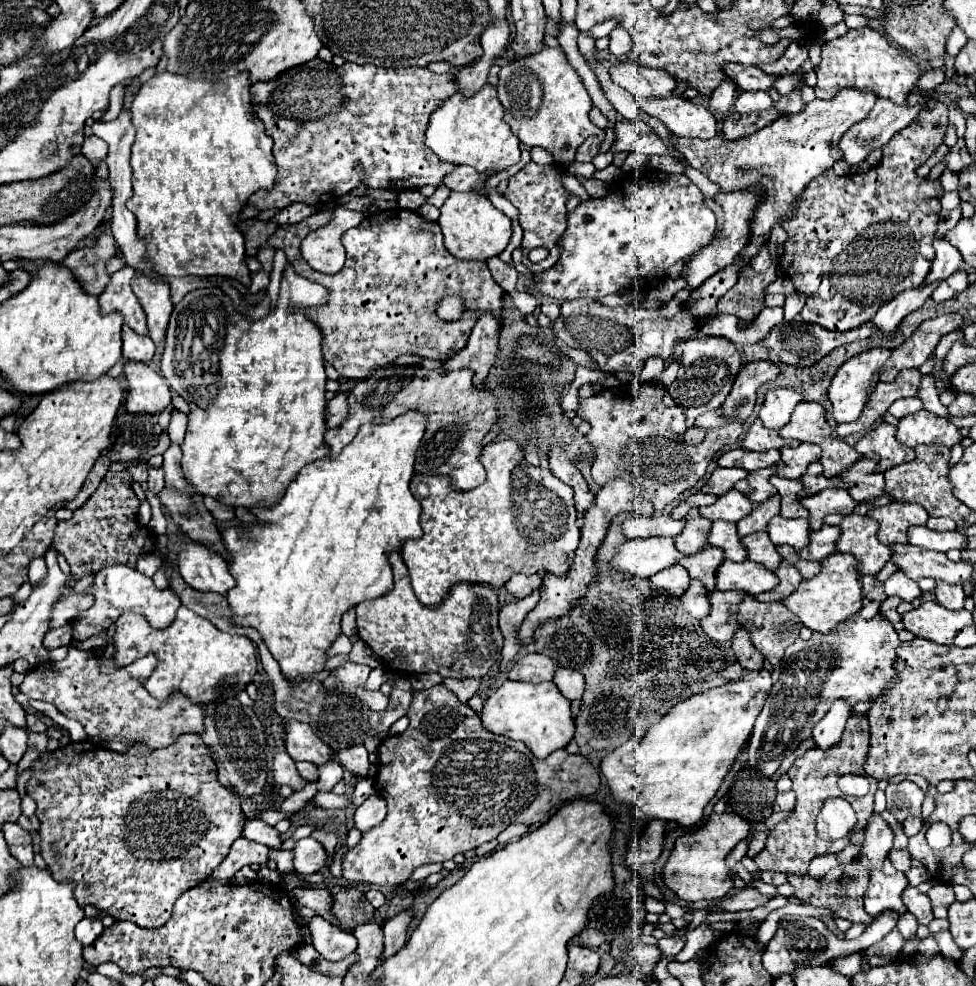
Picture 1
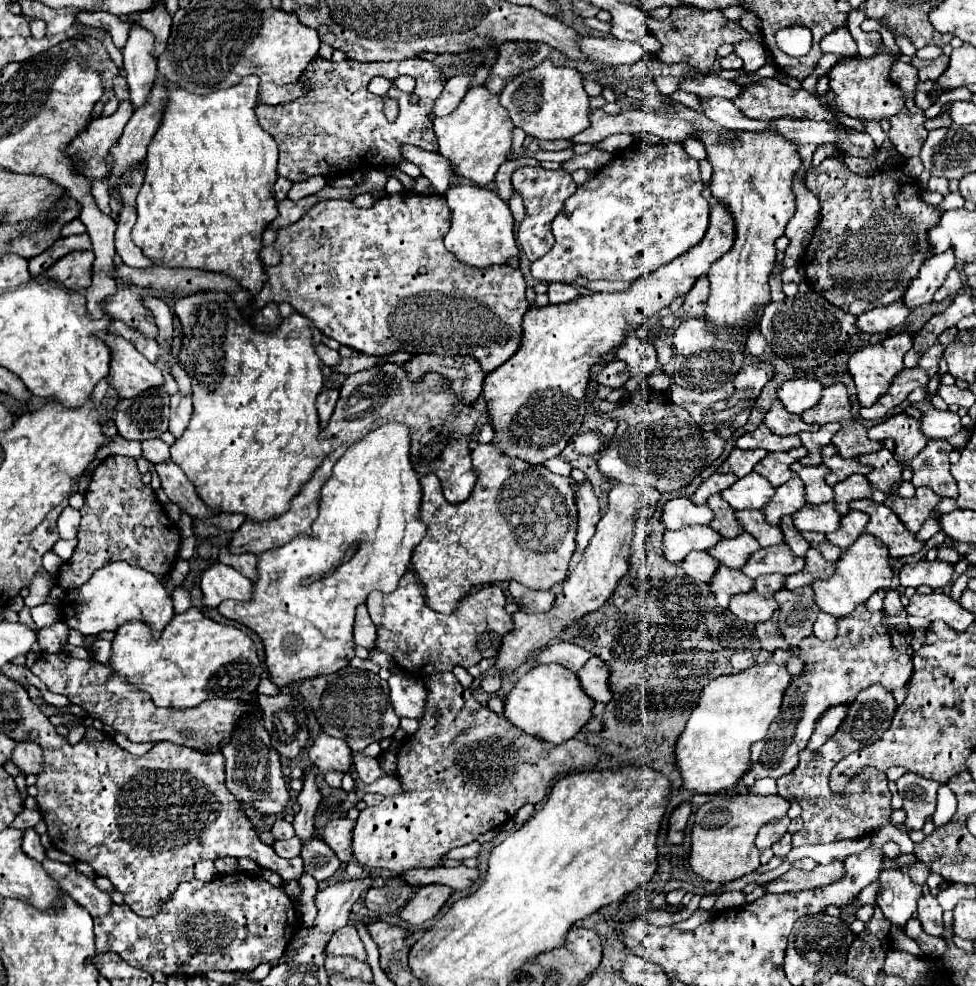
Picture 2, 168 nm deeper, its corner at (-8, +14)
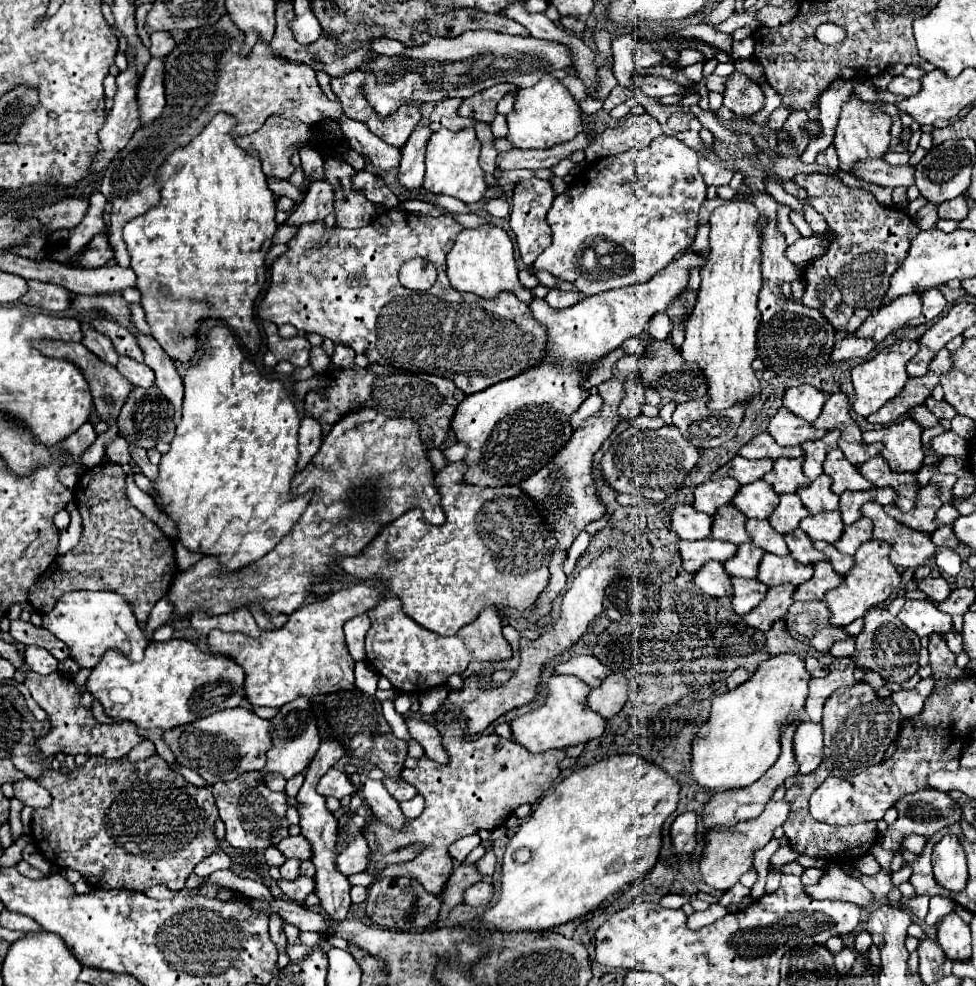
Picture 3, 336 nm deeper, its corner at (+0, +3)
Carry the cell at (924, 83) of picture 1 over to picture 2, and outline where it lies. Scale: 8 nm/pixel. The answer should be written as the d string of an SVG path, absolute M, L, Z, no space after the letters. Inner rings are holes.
M943 54L939 58L935 58L935 60L919 60L919 58L913 58L911 64L917 68L921 82L925 82L925 80L933 80L935 82L945 72L945 68L949 64L949 56Z

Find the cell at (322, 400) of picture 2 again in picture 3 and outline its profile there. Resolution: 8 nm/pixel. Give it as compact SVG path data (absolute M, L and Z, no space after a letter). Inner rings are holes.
M303 417L301 429L299 429L299 463L297 463L297 469L303 469L311 461L311 457L319 451L319 445L321 445L321 425L311 417Z

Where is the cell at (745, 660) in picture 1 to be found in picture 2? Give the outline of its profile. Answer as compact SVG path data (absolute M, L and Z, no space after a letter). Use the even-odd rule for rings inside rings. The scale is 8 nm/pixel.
M779 610L773 614L771 620L757 624L757 636L763 644L765 650L777 650L777 648L791 648L783 638L781 632L777 628L777 620L779 620Z

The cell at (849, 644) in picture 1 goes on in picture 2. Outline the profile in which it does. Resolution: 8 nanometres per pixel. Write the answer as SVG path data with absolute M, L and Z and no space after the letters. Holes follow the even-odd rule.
M861 606L861 608L855 608L849 616L839 618L839 634L835 640L821 642L819 638L809 636L809 640L803 640L799 644L799 656L805 660L805 672L801 676L793 678L793 684L787 688L785 698L783 698L781 716L777 716L777 720L771 724L767 736L751 748L753 764L751 764L751 770L741 778L741 786L753 788L753 782L759 778L775 778L777 780L779 776L793 772L799 762L799 752L801 752L801 748L807 746L807 742L813 734L813 728L815 728L817 720L821 718L821 712L829 710L831 706L839 706L839 704L849 706L863 688L869 688L873 684L883 684L887 690L895 690L895 688L903 688L909 682L909 678L913 674L913 662L911 662L913 652L899 654L897 650L893 650L891 634L887 634L887 628L883 626L883 618L885 618L883 610L869 612L865 606Z

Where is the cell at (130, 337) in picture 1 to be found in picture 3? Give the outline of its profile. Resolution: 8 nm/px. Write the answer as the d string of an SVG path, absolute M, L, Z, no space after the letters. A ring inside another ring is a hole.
M121 355L119 357L119 363L117 363L117 369L137 387L151 387L153 381L155 381L155 375L153 371L145 365L145 363L139 363L135 359L129 359L127 355Z

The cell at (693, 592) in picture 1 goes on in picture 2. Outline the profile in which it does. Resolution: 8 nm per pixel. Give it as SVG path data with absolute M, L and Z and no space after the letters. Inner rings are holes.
M719 568L717 576L711 582L711 590L715 594L715 600L719 606L727 608L729 600L737 594L747 594L751 592L755 586L755 580L751 580L749 576L745 576L741 570L733 570L733 568Z

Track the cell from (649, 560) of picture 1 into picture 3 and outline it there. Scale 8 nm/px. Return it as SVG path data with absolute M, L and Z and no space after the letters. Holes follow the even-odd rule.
M703 539L703 541L679 541L679 553L681 553L681 565L685 571L695 573L703 563L717 559L727 561L735 555L737 545L727 541L715 541L715 539Z

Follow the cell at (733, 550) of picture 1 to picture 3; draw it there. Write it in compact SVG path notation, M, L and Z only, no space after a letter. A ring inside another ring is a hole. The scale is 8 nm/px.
M747 519L745 523L747 527L747 533L751 537L753 543L757 543L757 547L765 549L767 553L775 553L775 555L789 555L787 551L787 545L783 541L783 535L773 531L773 527L769 525L767 519Z

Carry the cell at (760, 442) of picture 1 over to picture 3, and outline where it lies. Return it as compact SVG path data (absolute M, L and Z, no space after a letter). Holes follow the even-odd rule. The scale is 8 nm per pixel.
M781 407L769 421L767 433L777 441L777 445L801 445L803 441L815 439L815 429Z

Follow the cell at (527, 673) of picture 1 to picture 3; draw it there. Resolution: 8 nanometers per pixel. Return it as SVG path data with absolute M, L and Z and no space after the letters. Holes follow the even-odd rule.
M575 655L563 663L557 663L553 667L555 675L573 675L587 683L589 687L597 687L603 677L609 675L609 669L601 665L601 661L593 655Z

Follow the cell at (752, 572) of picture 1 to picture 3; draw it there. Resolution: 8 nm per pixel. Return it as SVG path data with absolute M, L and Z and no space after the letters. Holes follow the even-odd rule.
M765 553L759 565L757 581L765 583L767 587L781 585L781 583L791 583L791 585L801 585L813 575L813 565L801 565L795 559L787 557L777 557L771 553Z

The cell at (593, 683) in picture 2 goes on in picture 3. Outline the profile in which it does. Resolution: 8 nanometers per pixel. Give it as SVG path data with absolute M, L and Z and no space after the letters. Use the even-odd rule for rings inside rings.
M611 673L601 681L601 687L591 689L591 693L587 695L587 705L603 719L611 719L623 707L627 697L629 681L625 679L625 675L617 677L615 673Z

